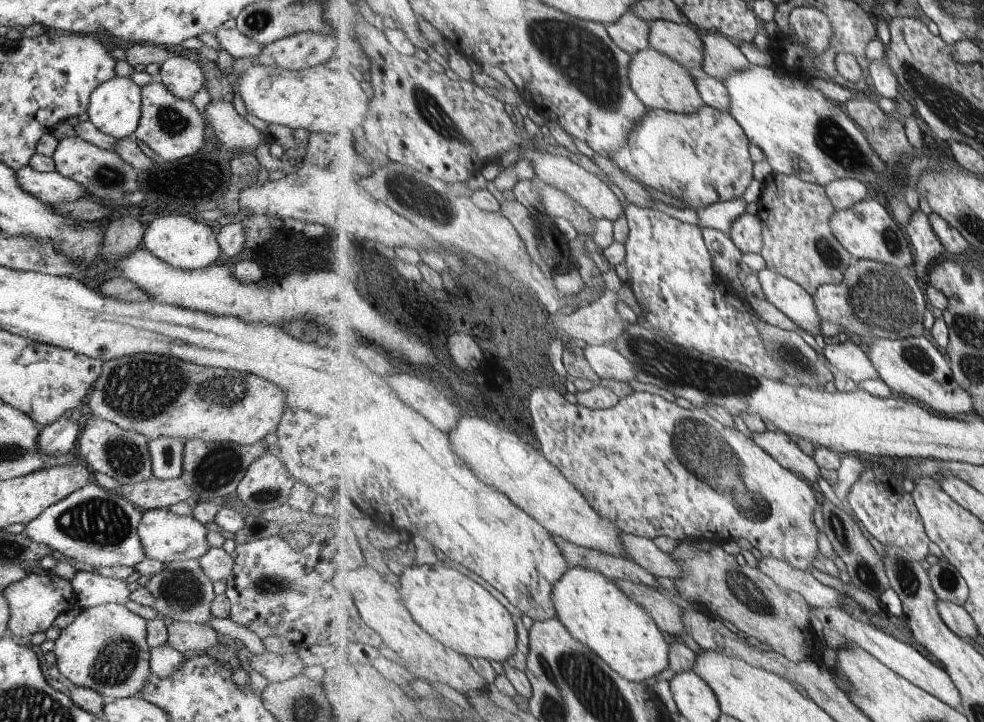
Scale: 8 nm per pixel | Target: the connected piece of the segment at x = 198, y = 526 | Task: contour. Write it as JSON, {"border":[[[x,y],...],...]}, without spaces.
{"border":[[[151,509],[142,512],[136,526],[142,551],[148,559],[162,564],[178,564],[184,560],[198,559],[209,548],[205,541],[206,527],[197,519],[186,515],[176,515],[169,509]]]}

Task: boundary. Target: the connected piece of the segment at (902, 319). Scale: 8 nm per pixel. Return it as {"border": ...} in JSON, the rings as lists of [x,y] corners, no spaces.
{"border":[[[855,259],[843,282],[821,285],[814,298],[822,320],[833,322],[864,339],[922,337],[925,334],[923,316],[927,312],[927,298],[930,305],[942,311],[948,305],[944,292],[933,284],[926,288],[925,298],[916,274],[911,274],[909,268],[897,268],[871,259]]]}

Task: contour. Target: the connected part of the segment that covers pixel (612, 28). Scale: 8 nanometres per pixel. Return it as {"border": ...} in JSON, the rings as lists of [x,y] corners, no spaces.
{"border":[[[633,12],[624,14],[620,21],[606,27],[610,37],[632,56],[650,47],[650,21]]]}

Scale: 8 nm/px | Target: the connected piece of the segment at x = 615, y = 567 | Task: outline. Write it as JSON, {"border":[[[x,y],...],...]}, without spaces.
{"border":[[[553,536],[570,567],[585,567],[600,572],[613,581],[626,580],[653,588],[659,586],[654,574],[627,557],[615,556],[605,551],[579,546],[563,537]]]}

